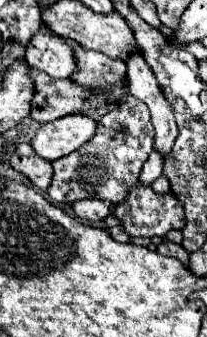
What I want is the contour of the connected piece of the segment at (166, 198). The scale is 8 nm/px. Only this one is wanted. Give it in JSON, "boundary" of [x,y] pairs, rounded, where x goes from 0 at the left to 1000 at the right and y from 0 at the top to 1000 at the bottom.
{"boundary":[[[662,540],[623,558],[623,576],[594,599],[546,605],[546,641],[585,659],[594,682],[623,700],[797,700],[816,682],[874,682],[894,671],[894,623],[884,605],[816,570],[758,576],[729,546]]]}

